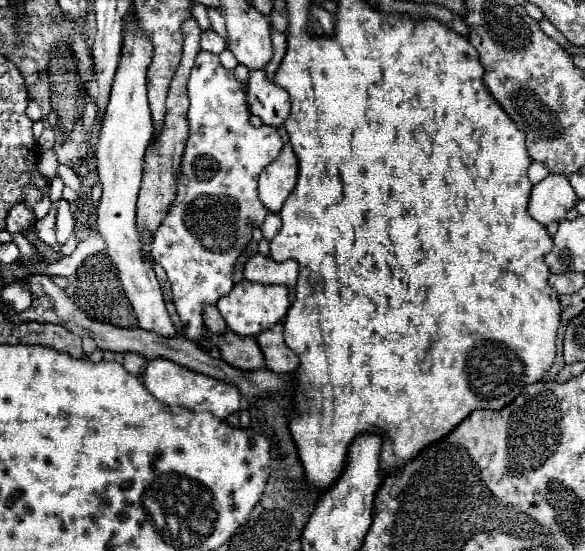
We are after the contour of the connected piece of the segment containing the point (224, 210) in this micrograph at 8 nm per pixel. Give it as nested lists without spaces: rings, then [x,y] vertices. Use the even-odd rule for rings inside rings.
[[[200,52],[188,80],[188,128],[190,136],[186,150],[182,154],[182,166],[178,174],[178,190],[174,202],[168,206],[166,218],[154,232],[152,258],[158,262],[168,276],[176,312],[180,316],[184,336],[194,342],[204,340],[204,306],[216,304],[222,294],[228,294],[234,286],[232,268],[240,252],[252,240],[252,230],[262,226],[268,210],[258,200],[258,176],[260,172],[276,160],[282,150],[282,140],[276,128],[264,126],[254,128],[250,124],[250,108],[246,102],[246,92],[234,78],[234,70],[226,70],[216,54]]]

